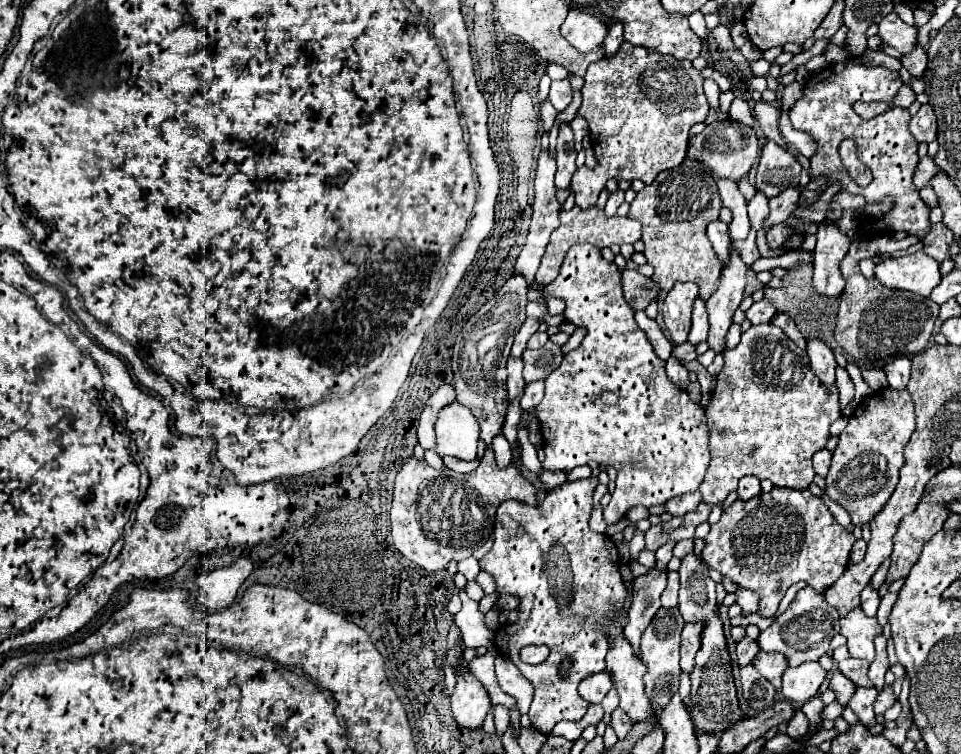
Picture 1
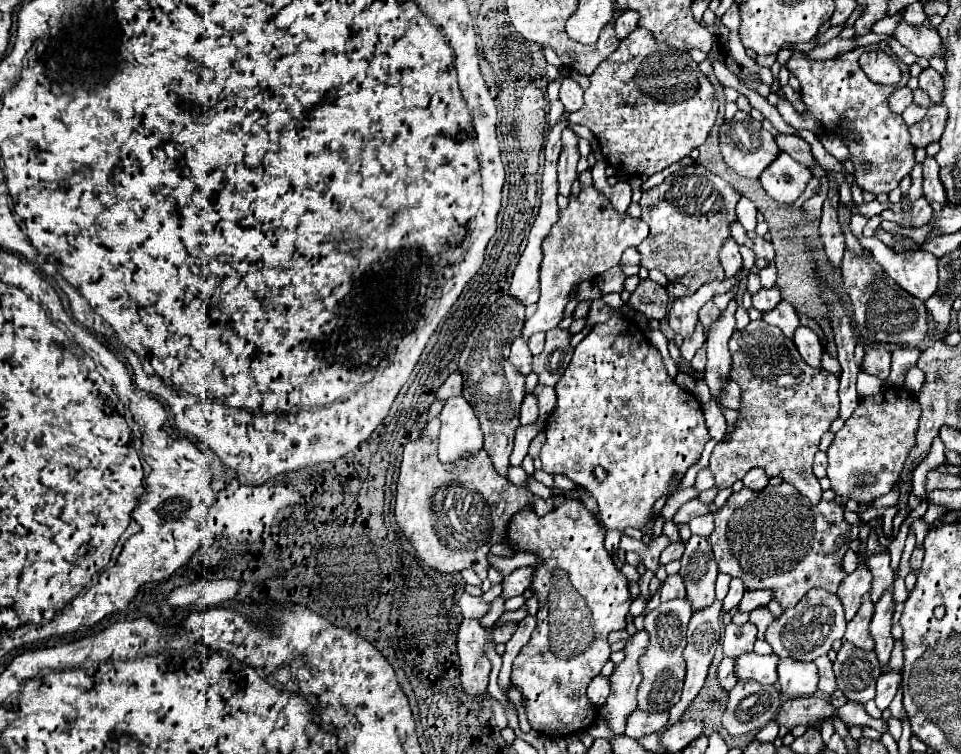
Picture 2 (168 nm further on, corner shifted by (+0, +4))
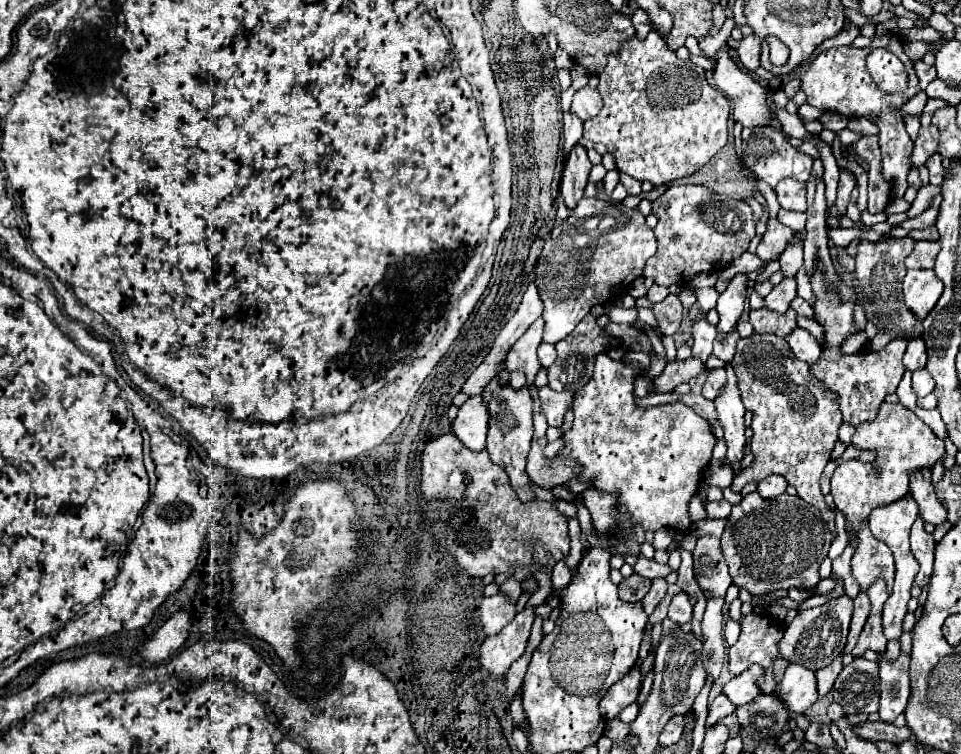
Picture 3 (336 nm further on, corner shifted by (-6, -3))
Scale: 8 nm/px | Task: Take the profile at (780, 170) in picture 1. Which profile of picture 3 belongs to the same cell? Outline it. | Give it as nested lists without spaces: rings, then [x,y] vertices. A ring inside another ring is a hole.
[[[785,179],[781,181],[777,187],[777,197],[779,197],[779,203],[783,209],[789,209],[789,211],[807,211],[807,201],[805,201],[805,183],[799,183],[799,181],[793,181],[793,179]]]

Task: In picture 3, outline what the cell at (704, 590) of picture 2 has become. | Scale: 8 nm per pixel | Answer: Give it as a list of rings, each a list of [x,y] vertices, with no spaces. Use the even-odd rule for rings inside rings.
[[[703,535],[693,551],[695,559],[695,579],[701,589],[711,591],[713,597],[725,597],[731,577],[721,551],[721,543],[713,535]]]

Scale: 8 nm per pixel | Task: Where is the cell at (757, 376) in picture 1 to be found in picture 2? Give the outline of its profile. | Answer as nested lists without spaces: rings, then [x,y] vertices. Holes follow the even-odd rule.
[[[763,320],[749,322],[745,330],[735,332],[729,342],[733,364],[731,364],[731,380],[735,380],[741,388],[741,408],[739,418],[731,432],[725,436],[723,442],[717,442],[709,470],[715,478],[715,488],[731,488],[735,480],[741,480],[743,474],[751,468],[763,468],[769,478],[779,476],[803,496],[807,496],[813,504],[821,500],[821,486],[817,476],[811,470],[813,456],[819,450],[821,436],[829,430],[831,422],[839,416],[839,378],[829,374],[823,368],[811,368],[803,362],[801,354],[797,352],[791,338],[787,338],[779,328],[765,324]]]

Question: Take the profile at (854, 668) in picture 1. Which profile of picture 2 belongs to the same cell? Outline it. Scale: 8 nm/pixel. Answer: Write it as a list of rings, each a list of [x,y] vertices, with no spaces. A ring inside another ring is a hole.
[[[843,642],[833,662],[839,690],[845,698],[855,702],[867,702],[875,696],[875,682],[881,676],[881,666],[875,652],[859,650],[851,642]]]

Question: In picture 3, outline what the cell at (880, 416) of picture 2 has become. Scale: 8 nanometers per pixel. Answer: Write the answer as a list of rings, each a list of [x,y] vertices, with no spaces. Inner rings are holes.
[[[883,403],[875,421],[869,421],[855,429],[853,445],[859,449],[875,449],[875,463],[879,465],[881,475],[873,473],[873,463],[861,461],[847,461],[835,469],[831,479],[831,495],[835,499],[835,507],[847,519],[847,533],[857,533],[861,523],[869,521],[869,515],[875,507],[901,499],[909,491],[909,471],[933,467],[945,453],[943,441],[901,403]]]

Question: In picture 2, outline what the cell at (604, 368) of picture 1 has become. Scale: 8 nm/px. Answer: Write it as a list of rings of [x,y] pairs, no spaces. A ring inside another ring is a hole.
[[[613,314],[603,324],[595,324],[577,344],[565,374],[555,386],[555,392],[557,402],[545,426],[547,442],[539,452],[543,470],[549,474],[563,474],[577,486],[589,490],[597,498],[605,528],[623,532],[627,526],[641,528],[647,524],[647,516],[655,500],[669,492],[673,476],[683,476],[689,466],[701,458],[703,446],[709,440],[709,430],[697,398],[675,384],[663,366],[659,350],[643,338],[629,318],[619,314]],[[595,466],[603,466],[607,470],[607,478],[603,482],[593,478],[591,470]]]

